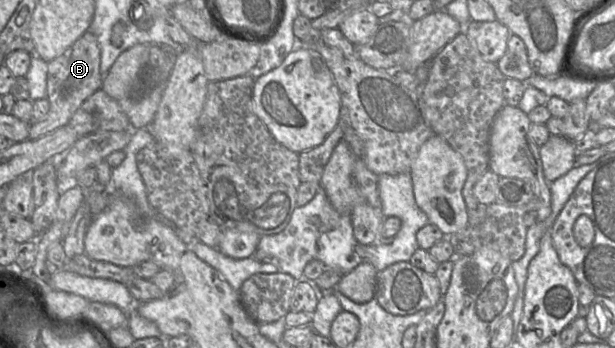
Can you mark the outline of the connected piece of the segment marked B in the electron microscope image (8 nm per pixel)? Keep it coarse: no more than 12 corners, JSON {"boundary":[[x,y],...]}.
{"boundary":[[86,31],[48,62],[36,140],[66,126],[102,89],[98,41]]}

